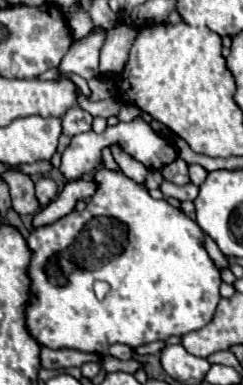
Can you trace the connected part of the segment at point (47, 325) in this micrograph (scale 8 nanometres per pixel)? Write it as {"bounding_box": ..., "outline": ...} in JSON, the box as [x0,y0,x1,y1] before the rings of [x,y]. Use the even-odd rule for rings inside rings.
{"bounding_box":[25,169,221,353],"outline":[[[101,169],[95,173],[95,181],[99,189],[89,199],[85,211],[71,211],[67,217],[61,217],[53,225],[43,225],[41,229],[35,229],[27,239],[33,251],[33,259],[29,265],[33,297],[25,311],[29,333],[41,345],[51,349],[107,353],[109,345],[113,343],[141,347],[157,339],[165,341],[171,335],[187,335],[207,325],[221,299],[221,275],[203,247],[201,227],[183,211],[171,207],[163,199],[164,195],[159,189],[147,193],[147,189],[143,189],[139,183],[125,177],[123,173]],[[79,245],[87,245],[89,249],[93,249],[91,259],[83,261]],[[65,249],[67,257],[63,259],[59,257],[59,253]],[[89,261],[101,261],[101,265],[97,269],[83,269],[83,265],[91,265]],[[97,279],[111,285],[111,291],[103,301],[99,301],[93,293],[93,281]]]}

